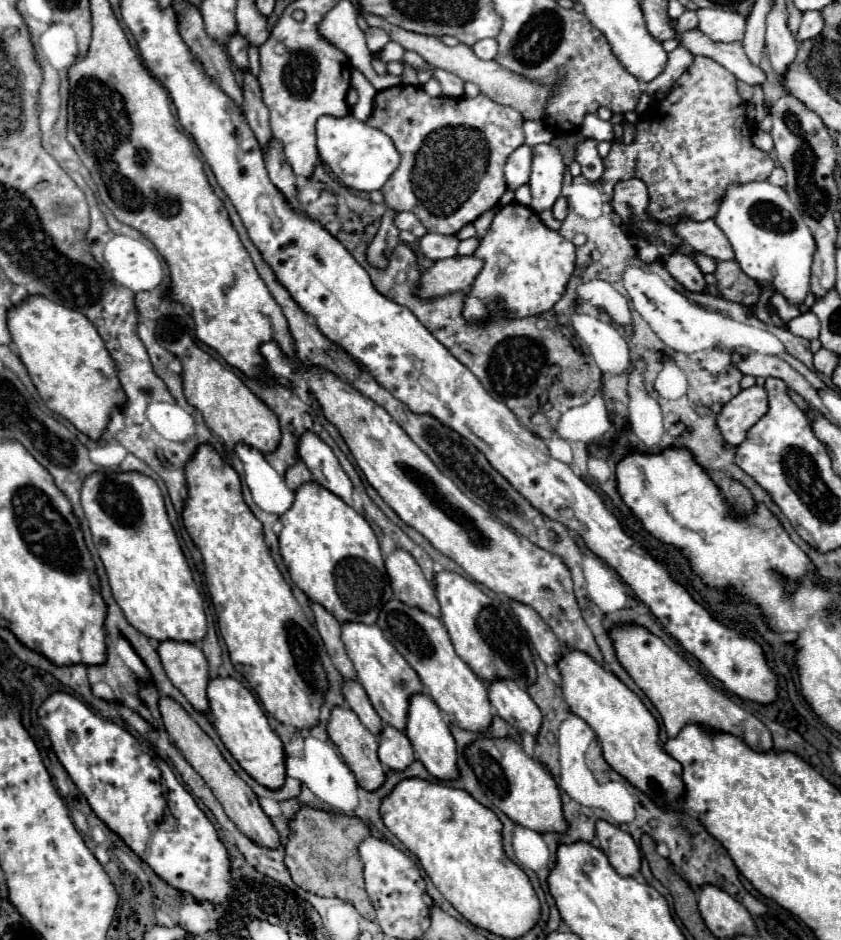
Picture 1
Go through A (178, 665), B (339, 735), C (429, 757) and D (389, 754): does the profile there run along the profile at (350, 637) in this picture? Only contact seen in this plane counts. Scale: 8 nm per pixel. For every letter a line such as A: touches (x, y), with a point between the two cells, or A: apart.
A: apart
B: apart
C: touches (406, 708)
D: touches (394, 727)

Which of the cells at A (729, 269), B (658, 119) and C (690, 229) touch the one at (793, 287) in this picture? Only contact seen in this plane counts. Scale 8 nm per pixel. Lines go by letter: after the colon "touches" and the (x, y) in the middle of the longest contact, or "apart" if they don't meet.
A: touches (745, 272)
B: touches (729, 187)
C: touches (725, 236)

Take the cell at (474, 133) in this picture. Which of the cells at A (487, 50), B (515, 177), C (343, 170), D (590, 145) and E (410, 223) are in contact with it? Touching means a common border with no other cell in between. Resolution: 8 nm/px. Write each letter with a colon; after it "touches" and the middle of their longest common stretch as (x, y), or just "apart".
A: apart
B: touches (505, 165)
C: touches (393, 146)
D: apart
E: touches (416, 217)

